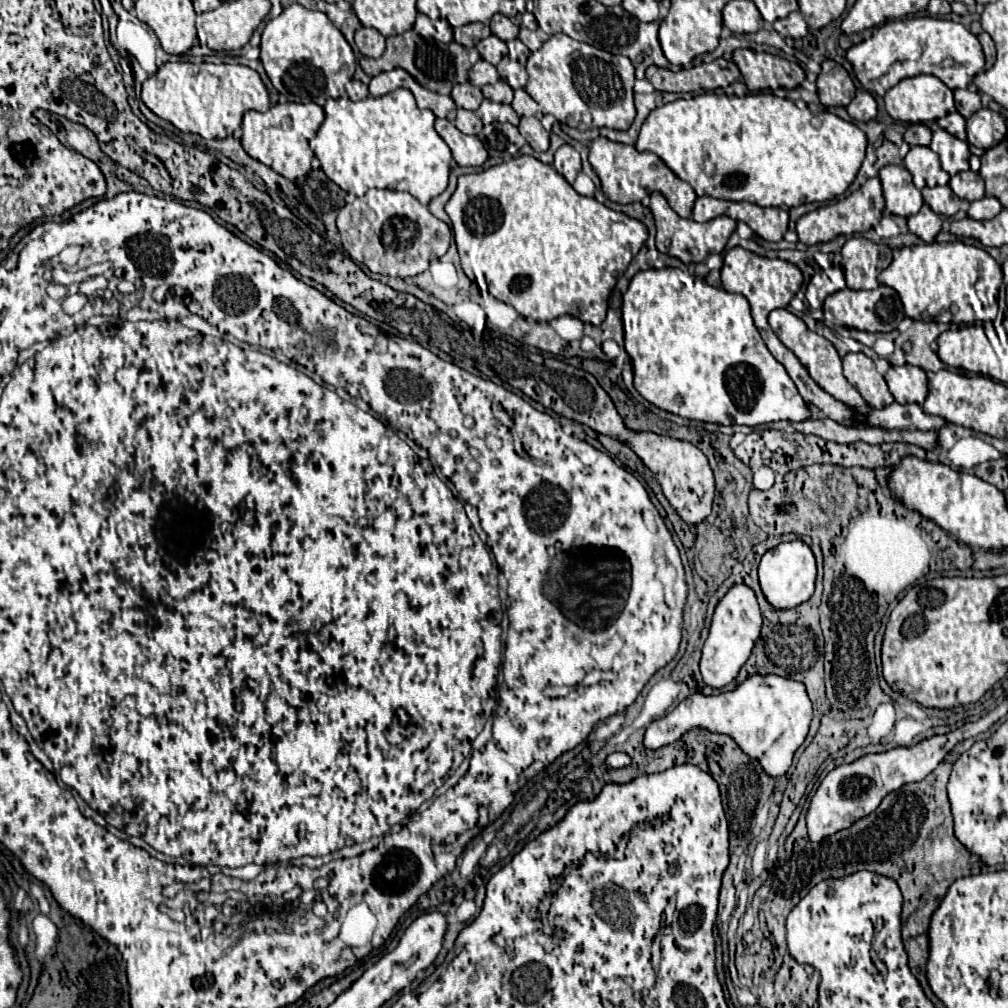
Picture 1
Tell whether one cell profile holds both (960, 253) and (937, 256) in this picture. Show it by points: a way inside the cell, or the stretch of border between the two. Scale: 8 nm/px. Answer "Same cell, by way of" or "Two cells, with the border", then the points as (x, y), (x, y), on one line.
Same cell, by way of (954, 261)

